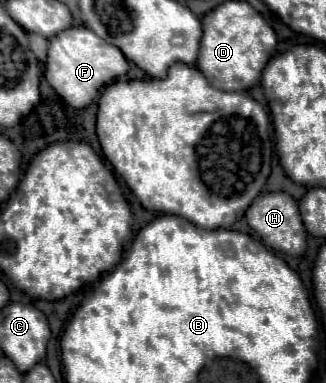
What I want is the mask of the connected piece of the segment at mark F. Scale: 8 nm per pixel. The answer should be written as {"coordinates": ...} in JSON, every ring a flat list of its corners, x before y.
{"coordinates":[[73,26,57,34,49,44,49,58,45,66,45,78,51,88,73,108,87,108,101,92,105,84,123,76,129,70,125,56,117,46,97,38,89,28]]}

